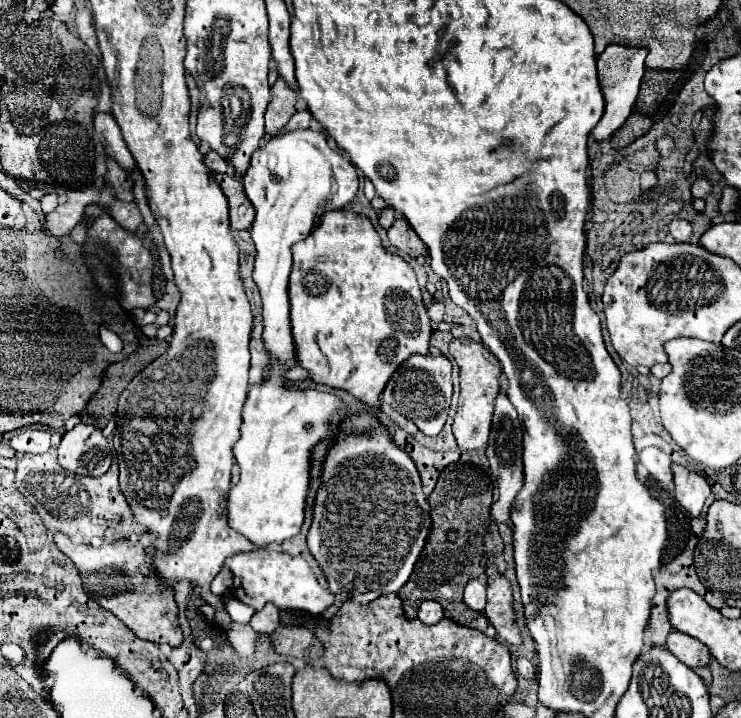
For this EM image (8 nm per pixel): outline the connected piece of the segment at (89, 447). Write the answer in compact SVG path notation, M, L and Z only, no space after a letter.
M79 423L71 431L65 431L57 451L59 451L59 465L75 475L101 477L107 473L107 469L111 467L111 461L113 461L113 455L109 451L109 443L107 443L105 435L101 433L101 429L97 429L93 425L85 425L85 423Z

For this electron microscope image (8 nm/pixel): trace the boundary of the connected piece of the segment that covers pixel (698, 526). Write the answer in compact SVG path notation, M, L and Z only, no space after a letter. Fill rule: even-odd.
M647 479L645 485L649 487L649 493L655 495L665 507L667 507L667 527L669 527L669 539L667 547L663 551L663 561L661 565L669 563L675 555L683 553L687 555L691 551L691 561L693 561L693 549L697 545L699 535L703 533L703 523L705 523L705 511L707 505L703 507L703 513L699 517L689 517L681 505L671 497L669 491L661 489L661 485L655 479ZM697 521L697 523L695 523Z

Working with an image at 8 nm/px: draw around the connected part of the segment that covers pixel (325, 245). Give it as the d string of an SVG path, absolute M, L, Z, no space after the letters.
M329 211L321 215L311 235L291 247L293 271L289 279L291 327L299 365L311 373L315 383L343 389L379 407L379 395L391 373L411 355L427 353L431 337L431 319L421 301L413 269L399 255L387 253L381 237L365 215L351 211Z

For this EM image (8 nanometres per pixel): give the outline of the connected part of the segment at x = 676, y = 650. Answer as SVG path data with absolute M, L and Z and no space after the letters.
M671 631L667 637L667 649L687 667L697 669L697 667L707 667L711 663L711 653L707 645L701 641L681 633L681 631Z

